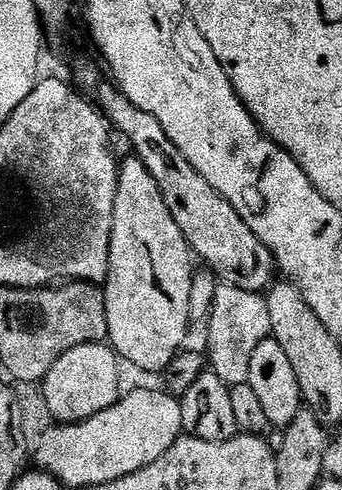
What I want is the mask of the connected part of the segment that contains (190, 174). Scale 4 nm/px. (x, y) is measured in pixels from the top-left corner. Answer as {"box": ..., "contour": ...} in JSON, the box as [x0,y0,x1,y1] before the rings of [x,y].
{"box":[75,61,276,293],"contour":[[[79,61],[75,65],[75,77],[87,89],[95,89],[94,100],[98,108],[105,114],[112,126],[116,125],[131,140],[134,156],[153,175],[161,195],[165,199],[165,207],[169,207],[169,215],[173,215],[173,223],[181,227],[181,235],[185,235],[187,247],[196,258],[204,261],[206,268],[214,273],[220,282],[247,289],[251,293],[266,290],[272,284],[271,269],[276,268],[275,258],[245,227],[245,223],[237,211],[193,167],[176,149],[171,148],[169,135],[161,131],[161,123],[153,119],[145,111],[141,111],[110,80],[103,81],[99,69],[91,61]]]}

